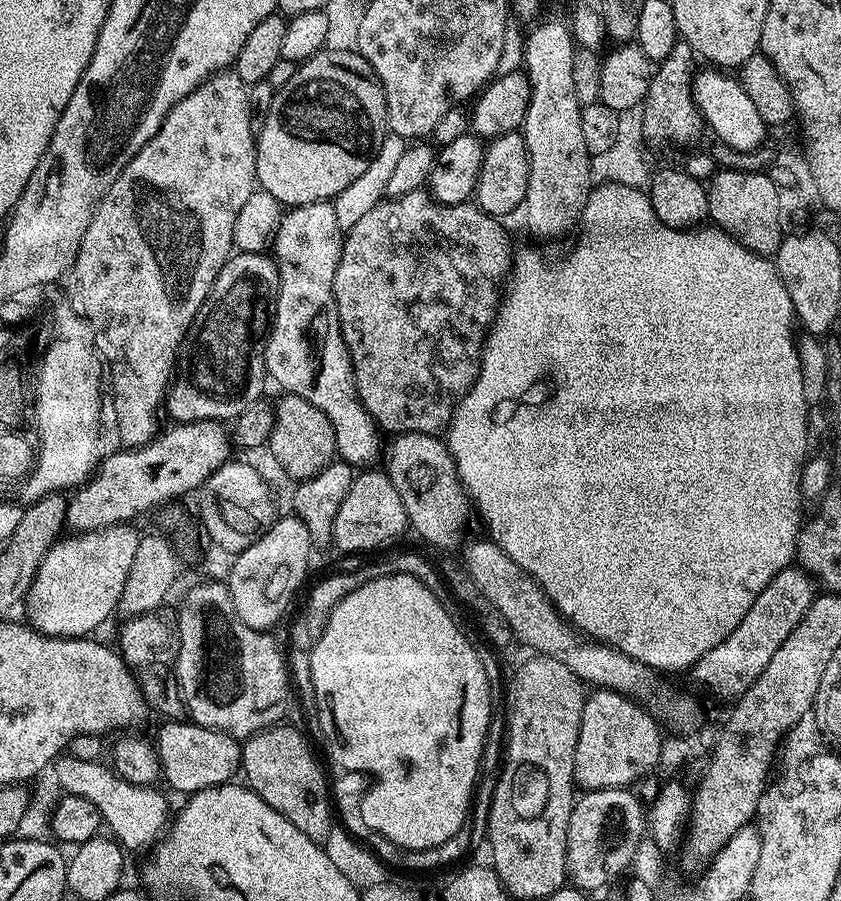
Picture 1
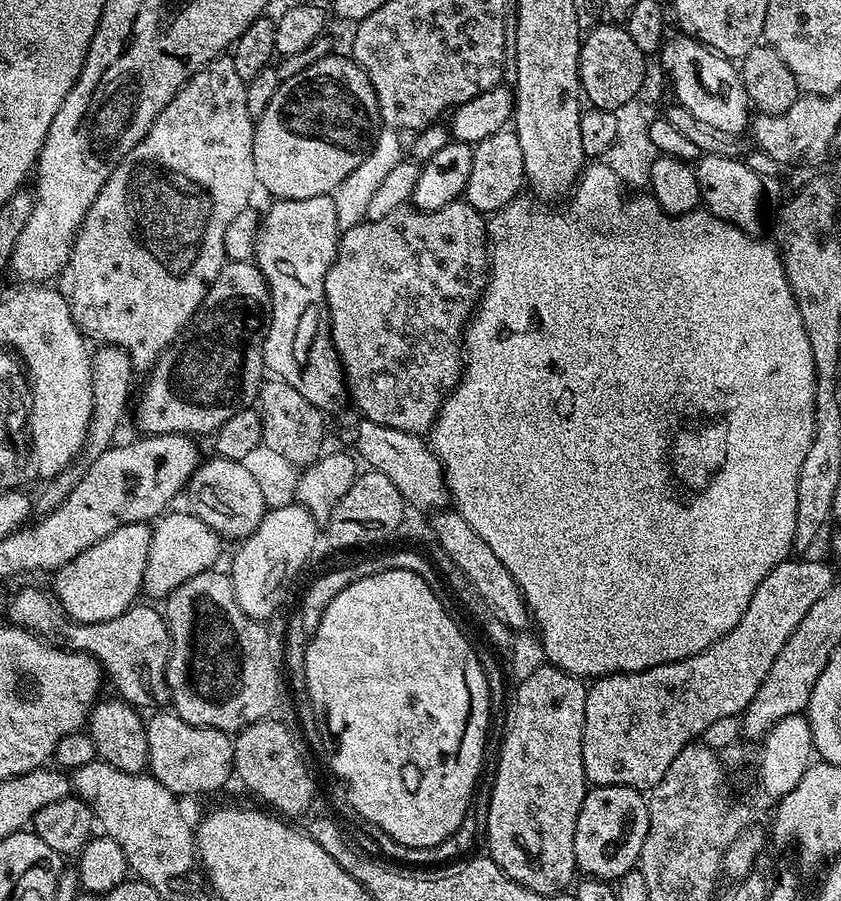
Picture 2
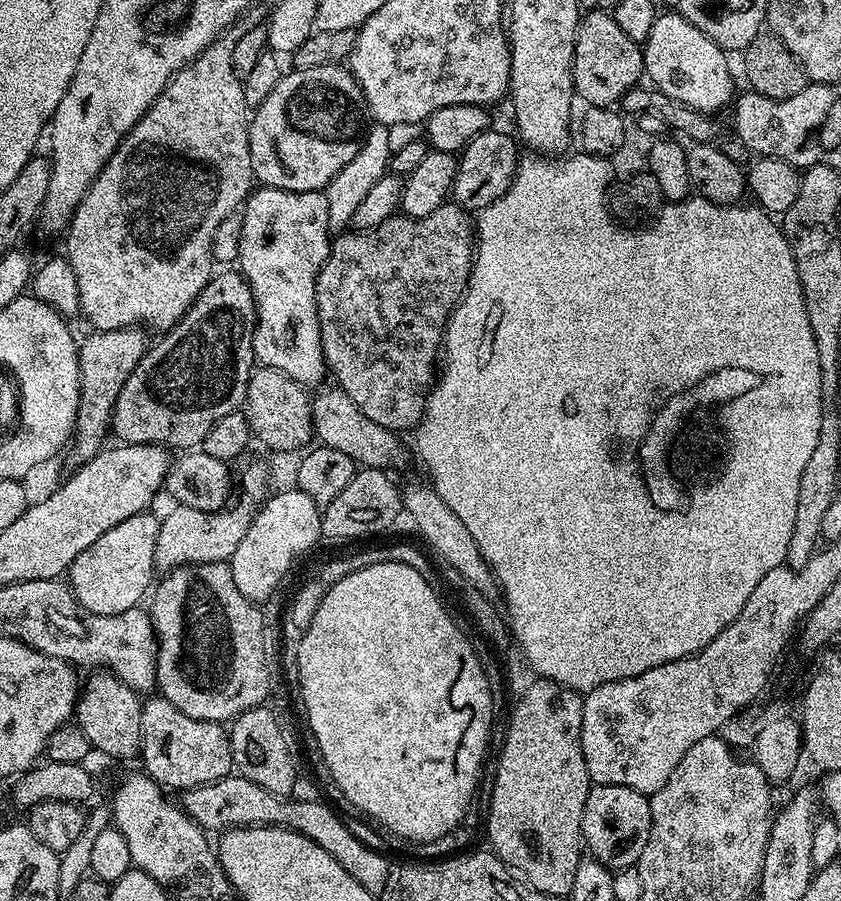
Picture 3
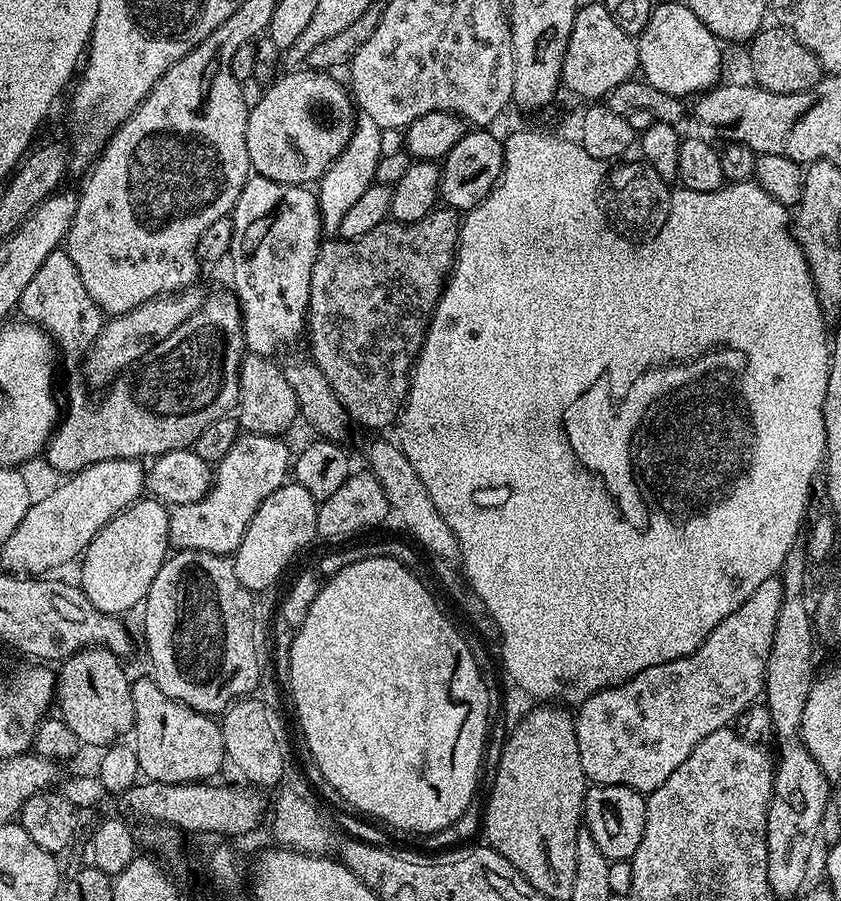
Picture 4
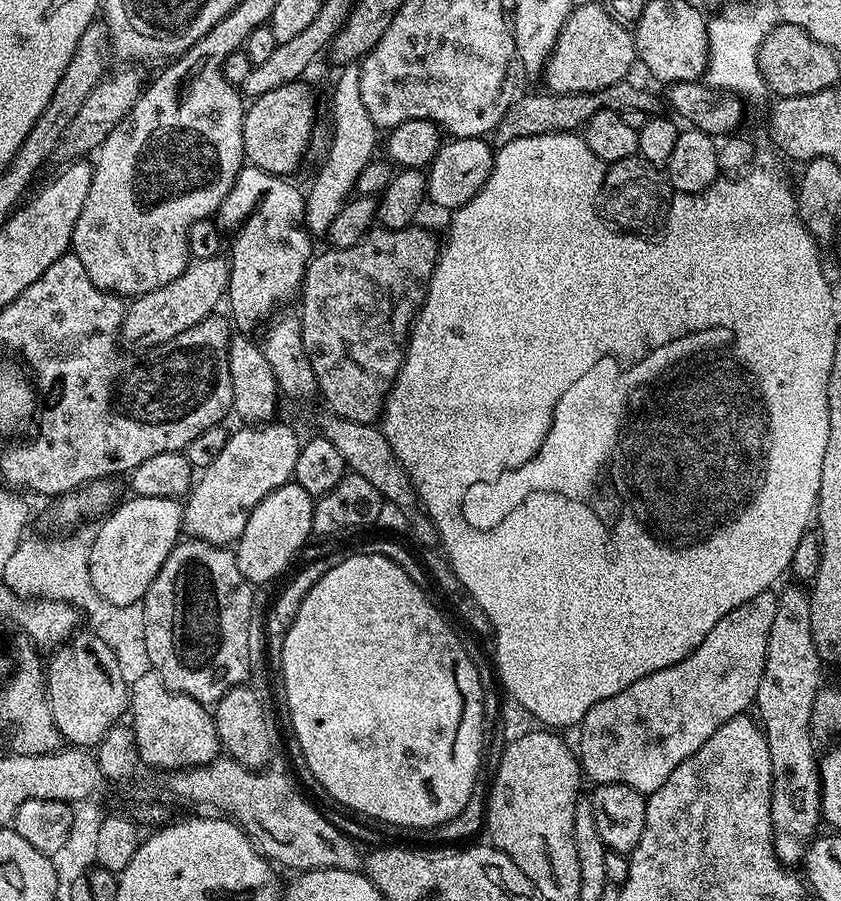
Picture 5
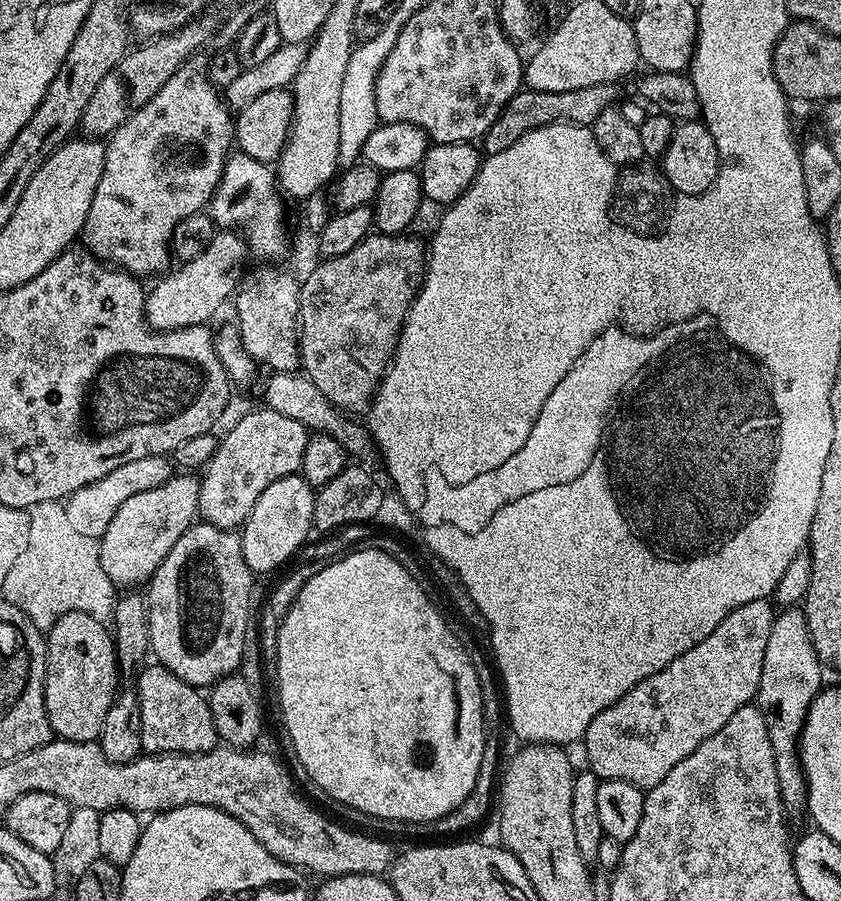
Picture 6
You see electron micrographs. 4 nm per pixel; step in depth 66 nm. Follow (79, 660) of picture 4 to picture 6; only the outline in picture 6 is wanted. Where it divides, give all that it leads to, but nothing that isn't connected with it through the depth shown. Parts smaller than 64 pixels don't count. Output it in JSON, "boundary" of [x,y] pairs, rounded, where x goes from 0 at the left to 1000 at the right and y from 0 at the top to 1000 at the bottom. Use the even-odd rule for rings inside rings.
{"boundary":[[[78,679],[55,701],[57,734],[52,749],[55,792],[70,820],[113,822],[119,816],[126,790],[138,777],[138,711],[130,694],[105,679]]]}

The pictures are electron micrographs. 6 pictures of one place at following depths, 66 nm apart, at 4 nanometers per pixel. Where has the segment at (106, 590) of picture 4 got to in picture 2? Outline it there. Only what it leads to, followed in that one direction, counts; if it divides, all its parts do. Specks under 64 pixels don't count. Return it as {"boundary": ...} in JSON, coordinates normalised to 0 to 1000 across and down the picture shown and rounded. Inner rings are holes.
{"boundary":[[[175,580],[147,582],[136,593],[121,597],[121,602],[112,602],[112,606],[98,610],[82,626],[67,632],[64,660],[81,686],[94,693],[115,693],[140,686],[140,681],[163,669],[171,649],[180,596],[181,587]]]}

